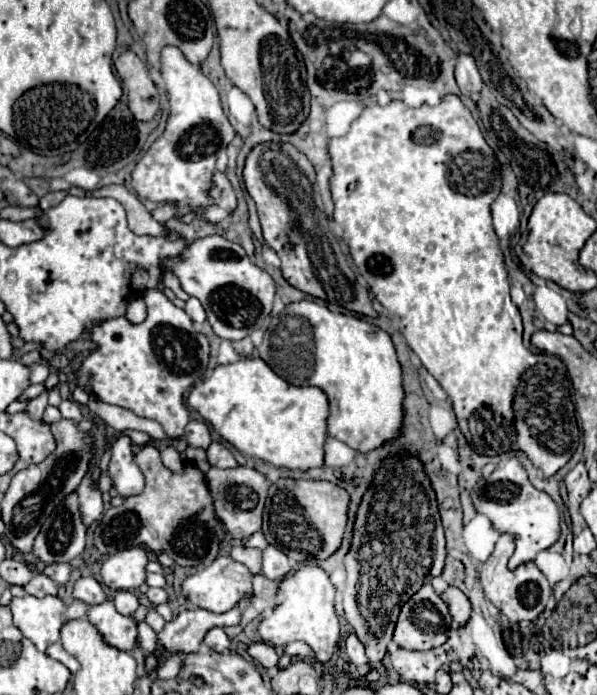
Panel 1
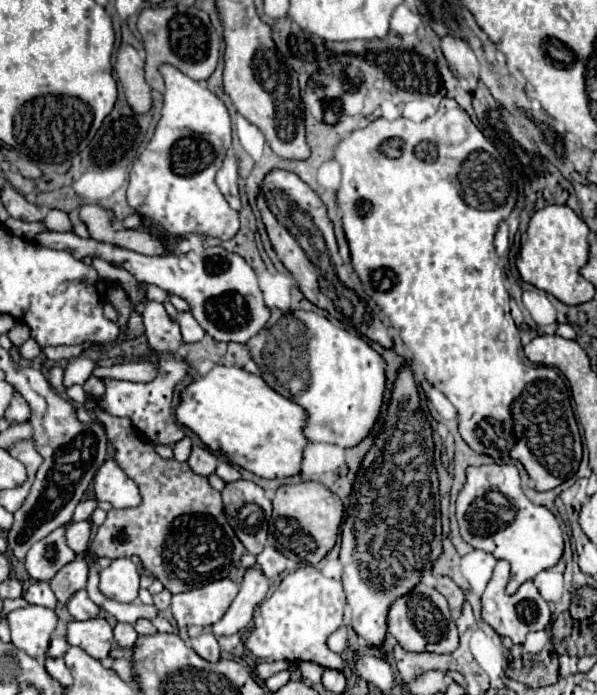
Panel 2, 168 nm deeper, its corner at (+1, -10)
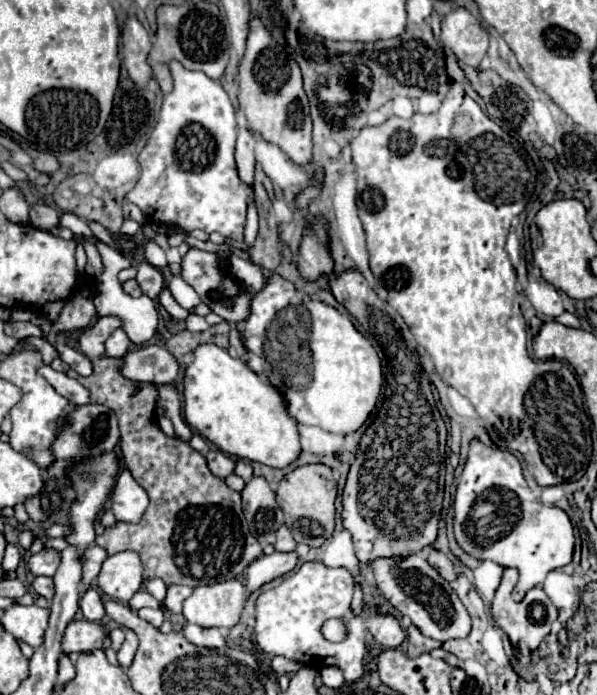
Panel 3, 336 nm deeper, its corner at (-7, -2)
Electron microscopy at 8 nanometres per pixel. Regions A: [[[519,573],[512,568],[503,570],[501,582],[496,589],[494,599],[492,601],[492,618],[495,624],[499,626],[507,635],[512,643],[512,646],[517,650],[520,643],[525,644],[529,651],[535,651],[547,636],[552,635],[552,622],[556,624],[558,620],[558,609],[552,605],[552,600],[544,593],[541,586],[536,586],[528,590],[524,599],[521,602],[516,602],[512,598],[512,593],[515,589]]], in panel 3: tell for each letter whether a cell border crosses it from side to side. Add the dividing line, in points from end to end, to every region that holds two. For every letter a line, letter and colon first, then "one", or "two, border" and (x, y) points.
A: one

